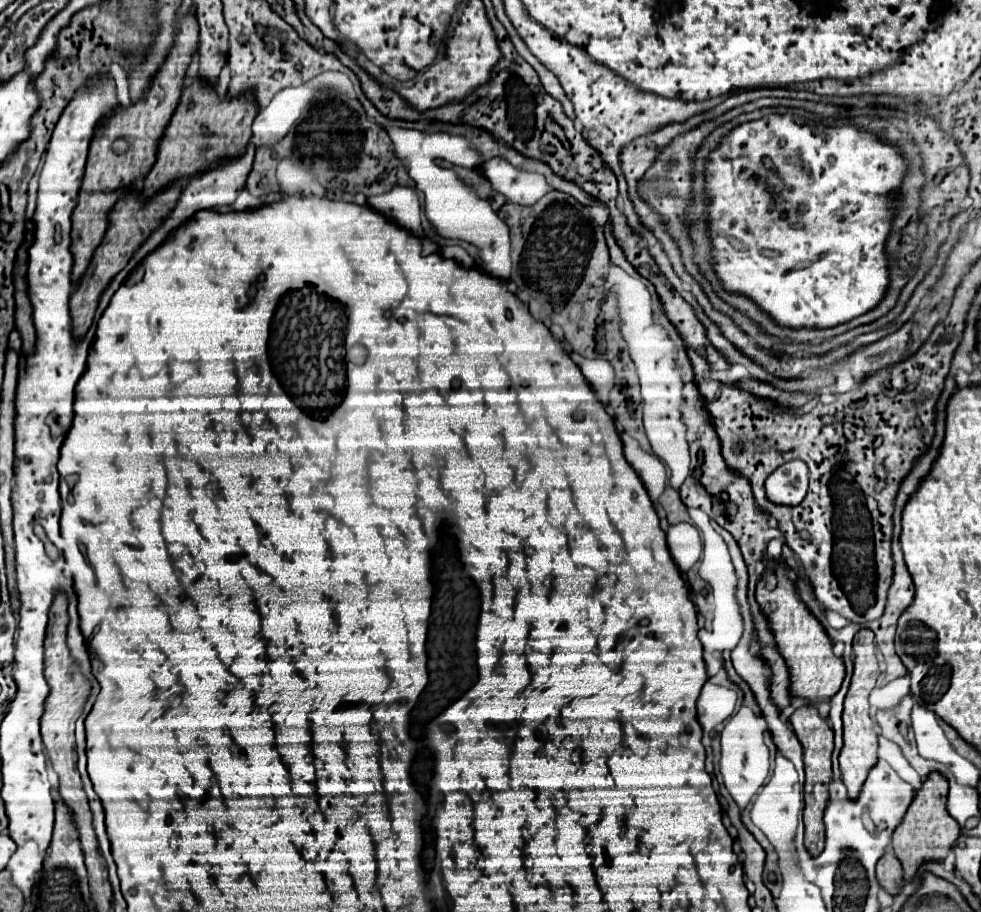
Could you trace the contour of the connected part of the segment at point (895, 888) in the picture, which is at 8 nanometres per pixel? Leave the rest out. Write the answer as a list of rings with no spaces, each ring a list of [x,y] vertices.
[[[889,849],[883,853],[883,857],[877,863],[877,879],[883,889],[887,889],[891,895],[897,895],[903,885],[903,871],[901,863],[895,857],[895,853]]]

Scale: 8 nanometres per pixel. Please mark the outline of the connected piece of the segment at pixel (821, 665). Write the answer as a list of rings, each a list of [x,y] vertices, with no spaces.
[[[783,561],[777,563],[777,587],[767,589],[763,585],[757,587],[757,601],[763,609],[763,613],[769,617],[771,629],[777,639],[779,653],[783,659],[787,659],[789,671],[791,671],[791,691],[797,697],[805,697],[807,701],[817,699],[831,699],[843,679],[845,679],[845,663],[841,657],[833,653],[833,641],[829,639],[825,627],[815,619],[815,615],[809,611],[809,607],[799,597],[799,591],[795,587],[795,581],[789,577],[791,569],[785,567]]]

